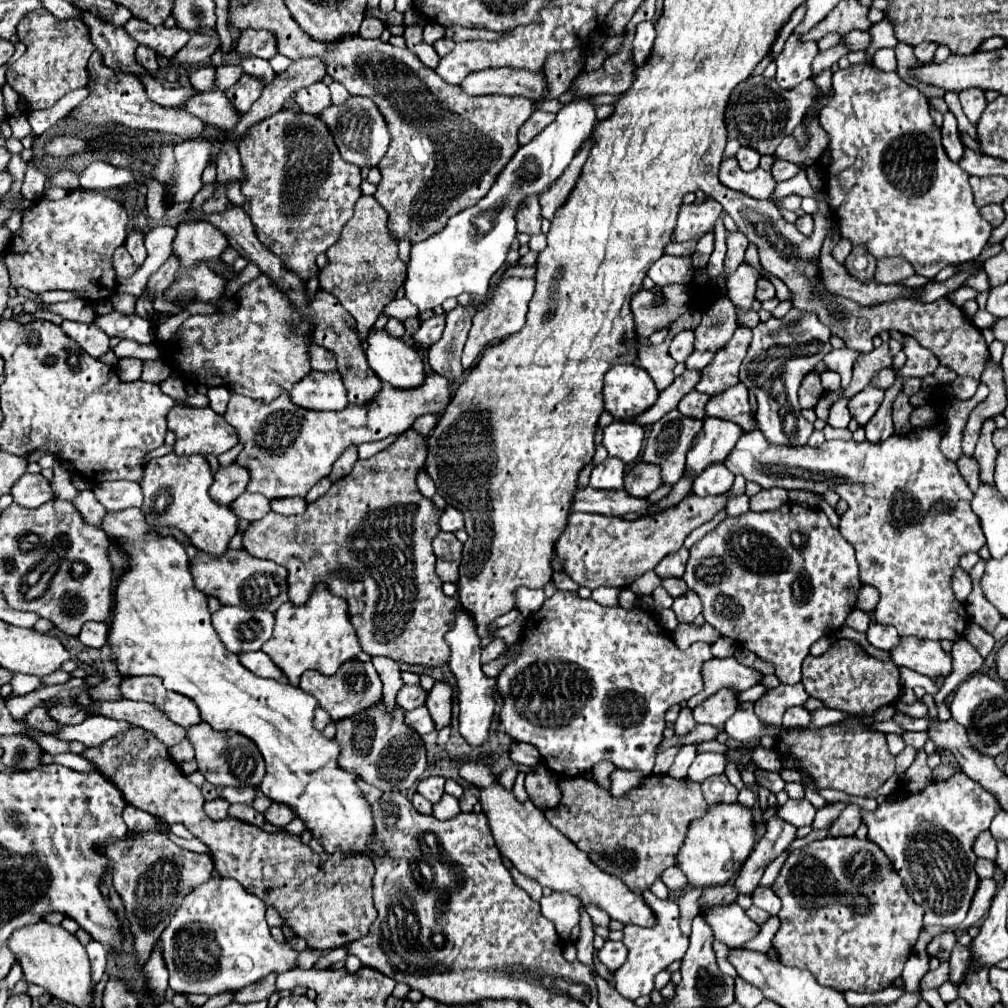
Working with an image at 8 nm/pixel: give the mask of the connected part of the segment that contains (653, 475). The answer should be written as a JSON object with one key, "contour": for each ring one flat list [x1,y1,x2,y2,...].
{"contour":[[637,463,625,475,625,491,639,499,645,499,659,487,661,487,659,467,647,467,645,463]]}

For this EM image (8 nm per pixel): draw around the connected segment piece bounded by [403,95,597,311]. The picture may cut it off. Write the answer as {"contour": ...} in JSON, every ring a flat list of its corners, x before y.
{"contour":[[589,95,573,99,565,105,553,123,549,123,531,143,523,145,515,157,505,165,491,191,475,205,453,215,447,225,421,243,411,245,405,297,419,307,419,311,435,309,447,297,459,297,461,293,475,293,485,297,489,279,505,263,509,247,517,235,515,207,523,203,527,195,543,193,571,163,581,141,593,133,597,123,595,103]]}

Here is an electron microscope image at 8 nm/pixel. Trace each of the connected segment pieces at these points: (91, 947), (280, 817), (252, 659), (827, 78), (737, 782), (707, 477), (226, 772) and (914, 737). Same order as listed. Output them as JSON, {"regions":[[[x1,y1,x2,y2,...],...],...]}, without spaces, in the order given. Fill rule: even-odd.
{"regions":[[[91,941,87,947,89,961,91,961,91,981,93,985,99,983,101,975,105,973,105,963,107,963,107,949,99,941]],[[273,803,265,813,265,821,283,829,295,815,291,815,291,811,287,811,287,807,281,807,281,803]],[[253,651,253,653,239,653,237,657,243,663,243,667,247,667,251,673,255,673,259,677,275,677,277,681,287,683,287,679,281,675,281,671,275,667,275,663,271,663,267,653]],[[825,69,825,71,821,71,819,75,815,75,815,85,817,85,817,89,819,89,819,93,825,97,825,95,829,95,829,91,831,91,831,75,833,75,833,71,831,69]],[[727,759,725,775,727,775,727,779,729,779,737,789,741,789,741,787,743,787,743,783,741,783,741,775,739,775,739,769,737,769,737,763,735,763,735,761]],[[707,467,707,471,703,471,703,475,699,475,699,479,695,479,693,483,693,493,697,497,707,497,707,495,723,495,731,489,733,485,733,473,727,471,727,467]],[[199,723,199,727,189,729,189,741,195,747,195,759,199,763,199,771,205,775,209,783,213,783,217,789,221,787,259,787,263,775,265,775,265,763,259,755,259,749,251,739,239,735,239,733,219,733,207,727,207,723]],[[906,731,900,735,904,740,906,745,911,745,912,747,919,750,919,748,923,747,928,740,928,735,925,731,922,732,909,732]]]}

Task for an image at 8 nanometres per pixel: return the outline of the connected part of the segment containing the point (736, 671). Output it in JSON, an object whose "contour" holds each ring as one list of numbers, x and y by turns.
{"contour":[[727,657,727,659,709,659,707,663,703,663,701,667,703,671,703,691,697,693,695,697,689,699,689,707,693,709,695,705,701,704,703,699,711,697,713,693,717,693,723,687,729,687,729,683,733,683,733,691,745,691,753,685,757,685,761,681,761,675,751,669,741,665,735,657]]}

